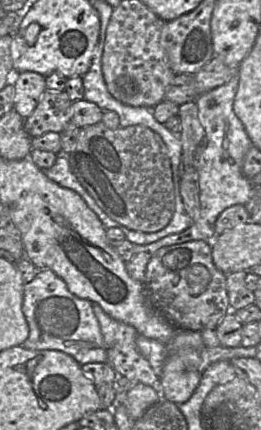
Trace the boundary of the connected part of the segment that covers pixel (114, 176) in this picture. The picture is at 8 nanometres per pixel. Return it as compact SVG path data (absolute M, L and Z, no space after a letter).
M102 121L80 128L77 144L68 153L69 166L97 205L114 221L143 233L165 228L174 214L174 184L170 158L161 136L144 125L108 128Z

